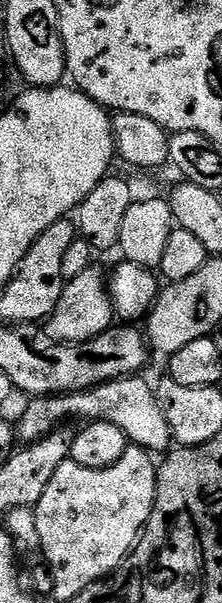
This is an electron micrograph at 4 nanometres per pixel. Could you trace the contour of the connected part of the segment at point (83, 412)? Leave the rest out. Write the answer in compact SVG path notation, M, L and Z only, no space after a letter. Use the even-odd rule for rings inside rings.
M139 375L125 376L123 380L107 380L96 388L88 389L87 392L70 392L66 396L37 396L29 399L27 401L28 405L24 408L24 413L20 416L20 424L18 423L19 439L24 442L41 440L43 436L48 436L57 431L63 425L60 424L63 420L76 420L81 416L81 421L84 422L105 420L114 426L118 426L118 430L122 430L128 435L129 441L135 447L144 448L147 452L153 454L167 453L173 439L170 434L170 426L166 422L166 414L162 414L162 406L156 401L153 385L151 383L148 385L146 381L140 379L144 378Z

